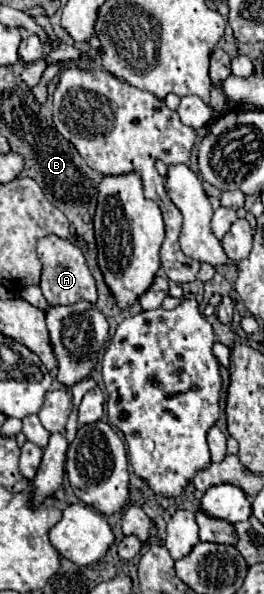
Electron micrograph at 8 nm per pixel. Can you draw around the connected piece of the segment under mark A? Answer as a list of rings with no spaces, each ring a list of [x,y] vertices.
[[[45,236],[37,242],[37,256],[43,264],[43,274],[41,274],[41,290],[43,296],[47,298],[49,306],[69,306],[79,300],[89,300],[95,304],[97,300],[97,288],[95,288],[95,278],[91,276],[87,262],[77,246],[73,246],[67,240],[61,240],[57,236]]]

